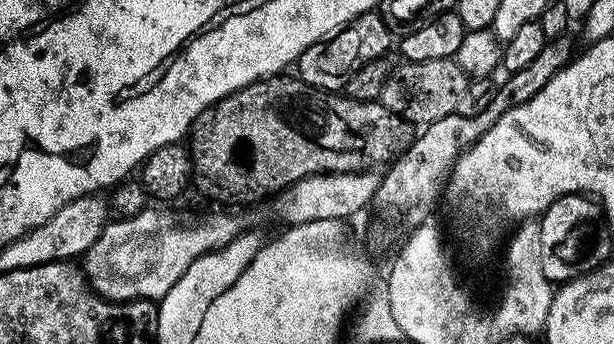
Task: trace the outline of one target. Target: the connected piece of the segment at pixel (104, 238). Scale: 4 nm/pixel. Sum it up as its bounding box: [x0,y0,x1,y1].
[81,206,241,302]

